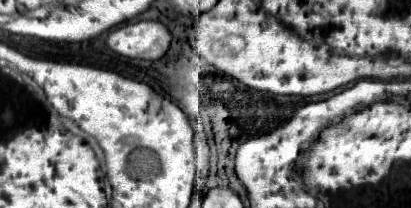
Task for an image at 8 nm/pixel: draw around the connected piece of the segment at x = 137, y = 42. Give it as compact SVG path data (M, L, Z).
M140 20L140 22L128 22L112 30L106 44L114 52L128 58L158 60L166 54L170 40L172 34L162 22Z

